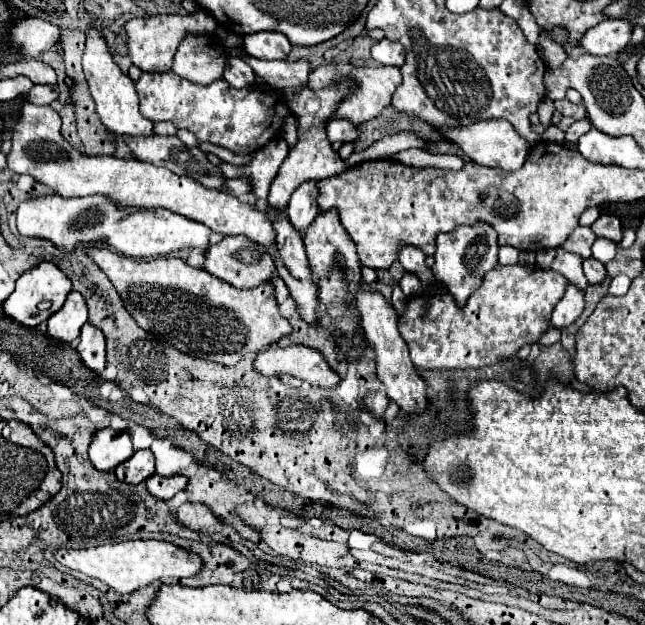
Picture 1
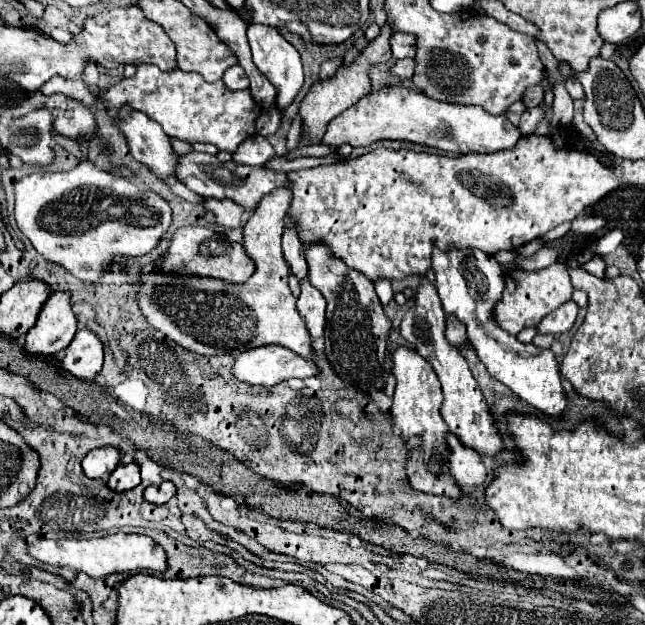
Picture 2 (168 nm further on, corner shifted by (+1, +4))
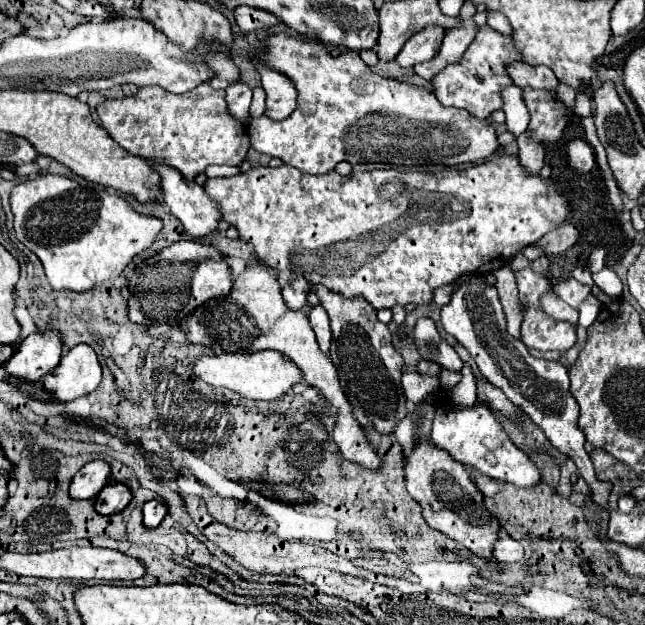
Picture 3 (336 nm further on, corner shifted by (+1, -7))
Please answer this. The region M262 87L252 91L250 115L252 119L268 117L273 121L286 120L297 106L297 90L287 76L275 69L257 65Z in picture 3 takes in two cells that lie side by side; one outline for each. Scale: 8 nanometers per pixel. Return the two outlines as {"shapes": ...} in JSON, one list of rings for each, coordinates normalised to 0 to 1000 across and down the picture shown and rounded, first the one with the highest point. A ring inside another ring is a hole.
{"shapes":[[[[398,104],[397,114],[405,120],[406,144],[411,147],[411,187],[423,194],[443,192],[460,170],[460,144],[445,122],[426,110]]],[[[406,139],[391,146],[391,163],[388,166],[388,184],[391,186],[391,190],[409,186],[412,173],[411,158],[412,152],[406,144]]]]}

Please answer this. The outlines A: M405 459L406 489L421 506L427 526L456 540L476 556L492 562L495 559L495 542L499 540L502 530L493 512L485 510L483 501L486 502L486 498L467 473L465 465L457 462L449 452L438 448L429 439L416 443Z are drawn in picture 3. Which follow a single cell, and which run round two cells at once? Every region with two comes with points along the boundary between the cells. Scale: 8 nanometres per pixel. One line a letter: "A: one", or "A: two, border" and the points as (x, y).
A: one

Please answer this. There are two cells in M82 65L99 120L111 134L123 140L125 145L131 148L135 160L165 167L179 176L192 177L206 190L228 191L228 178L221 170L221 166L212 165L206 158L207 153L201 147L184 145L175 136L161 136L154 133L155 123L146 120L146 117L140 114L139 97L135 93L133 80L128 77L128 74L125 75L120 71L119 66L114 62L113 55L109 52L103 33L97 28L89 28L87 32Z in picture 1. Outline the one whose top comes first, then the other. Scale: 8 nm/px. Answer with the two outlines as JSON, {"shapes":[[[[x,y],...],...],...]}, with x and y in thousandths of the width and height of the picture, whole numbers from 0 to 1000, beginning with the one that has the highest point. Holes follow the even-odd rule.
{"shapes":[[[[138,45],[129,85],[129,117],[138,138],[147,179],[164,206],[180,221],[222,222],[239,218],[239,195],[226,192],[216,178],[216,155],[209,149],[208,131],[198,118],[189,117],[169,83],[166,67],[150,45]]],[[[242,216],[222,219],[222,222],[197,222],[194,218],[186,219],[188,224],[203,237],[209,250],[209,256],[225,261],[234,261],[245,267],[256,267],[267,277],[278,282],[293,282],[304,286],[309,294],[315,296],[319,304],[327,302],[333,307],[353,306],[353,285],[343,272],[343,266],[329,264],[322,258],[321,245],[312,235],[296,235],[285,232],[271,218]]]]}

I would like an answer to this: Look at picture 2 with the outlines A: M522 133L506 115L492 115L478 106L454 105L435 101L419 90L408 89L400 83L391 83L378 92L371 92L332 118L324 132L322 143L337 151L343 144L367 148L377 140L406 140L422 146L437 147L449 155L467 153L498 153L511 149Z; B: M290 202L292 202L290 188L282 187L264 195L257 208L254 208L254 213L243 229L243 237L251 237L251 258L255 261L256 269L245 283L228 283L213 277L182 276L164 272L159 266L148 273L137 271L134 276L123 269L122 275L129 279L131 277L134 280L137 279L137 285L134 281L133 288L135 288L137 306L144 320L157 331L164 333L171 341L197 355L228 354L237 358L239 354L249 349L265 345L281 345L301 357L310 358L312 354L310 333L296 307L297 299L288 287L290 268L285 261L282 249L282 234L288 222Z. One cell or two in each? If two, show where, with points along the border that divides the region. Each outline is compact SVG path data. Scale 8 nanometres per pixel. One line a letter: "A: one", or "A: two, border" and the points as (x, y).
A: one
B: one

